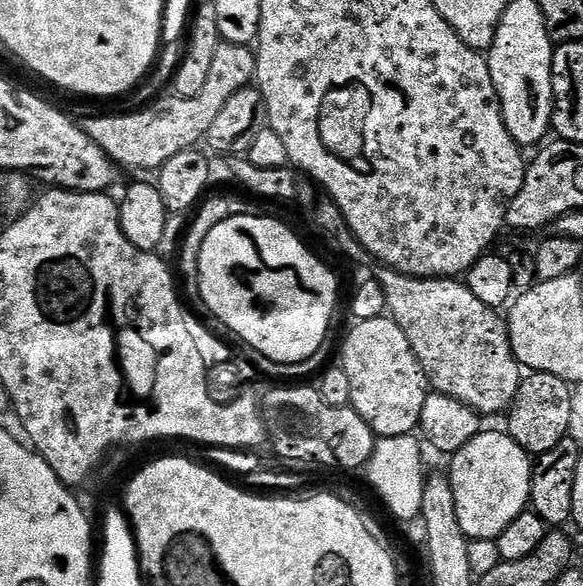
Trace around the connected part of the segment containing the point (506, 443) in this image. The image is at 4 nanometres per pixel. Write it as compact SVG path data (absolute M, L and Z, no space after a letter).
M480 432L465 448L457 451L450 462L449 477L453 500L457 502L457 520L461 520L468 539L494 540L528 509L533 458L509 434Z

